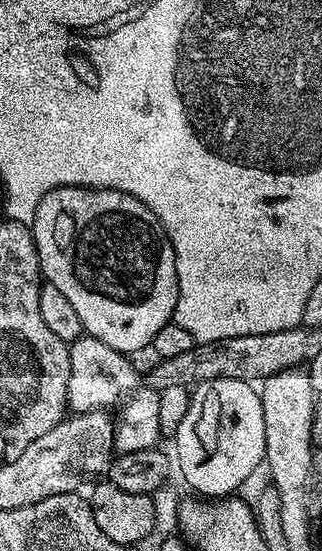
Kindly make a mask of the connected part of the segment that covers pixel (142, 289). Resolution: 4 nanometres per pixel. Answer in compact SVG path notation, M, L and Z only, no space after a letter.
M81 185L50 189L36 207L32 232L43 278L72 302L89 336L116 351L134 355L153 342L160 327L173 322L178 298L176 255L160 219L140 199L119 189L84 189Z

